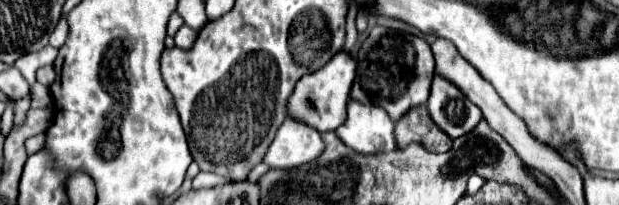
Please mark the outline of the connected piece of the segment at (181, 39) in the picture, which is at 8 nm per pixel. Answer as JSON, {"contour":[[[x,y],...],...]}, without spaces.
{"contour":[[[183,25],[177,31],[177,35],[175,35],[175,47],[179,47],[179,49],[191,49],[193,43],[195,43],[195,39],[197,39],[197,33],[193,29],[189,29],[187,25]]]}

